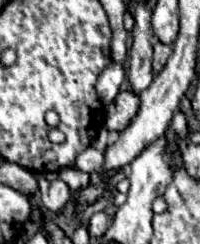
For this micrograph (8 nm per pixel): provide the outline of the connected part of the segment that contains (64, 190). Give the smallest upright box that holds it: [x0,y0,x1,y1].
[37,174,71,212]

